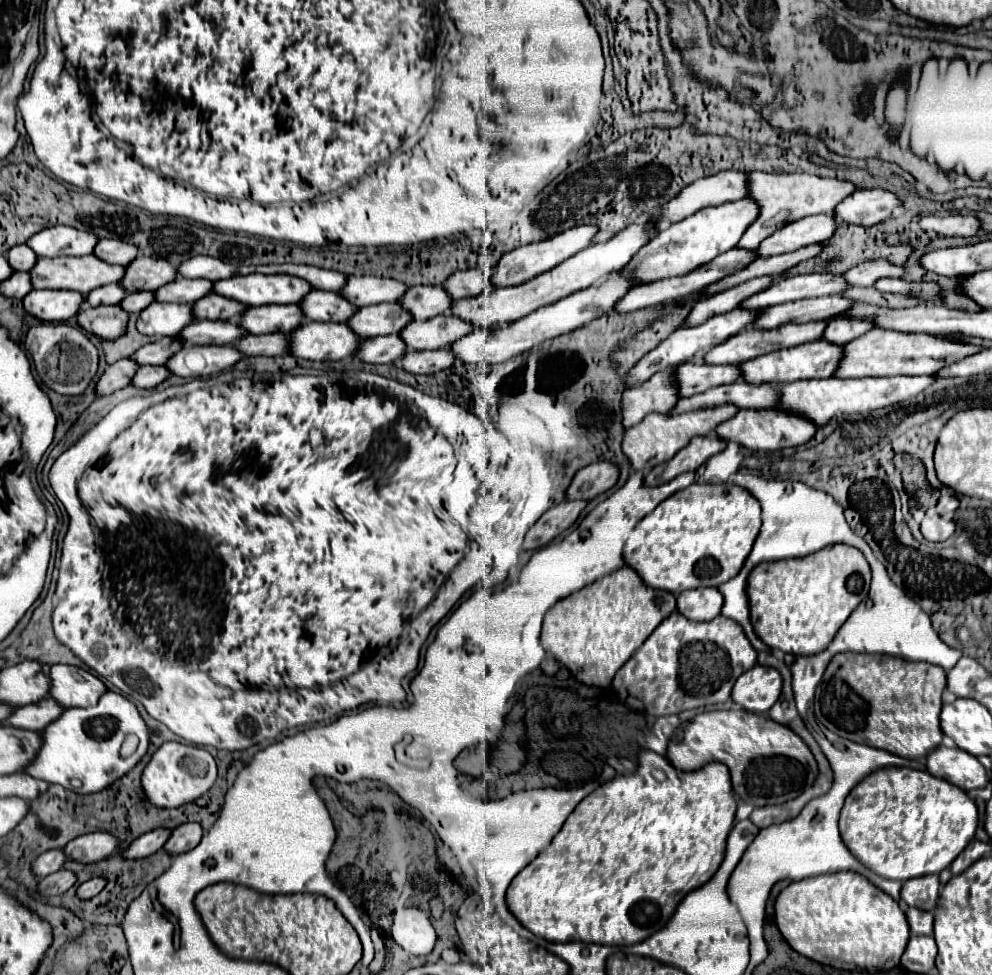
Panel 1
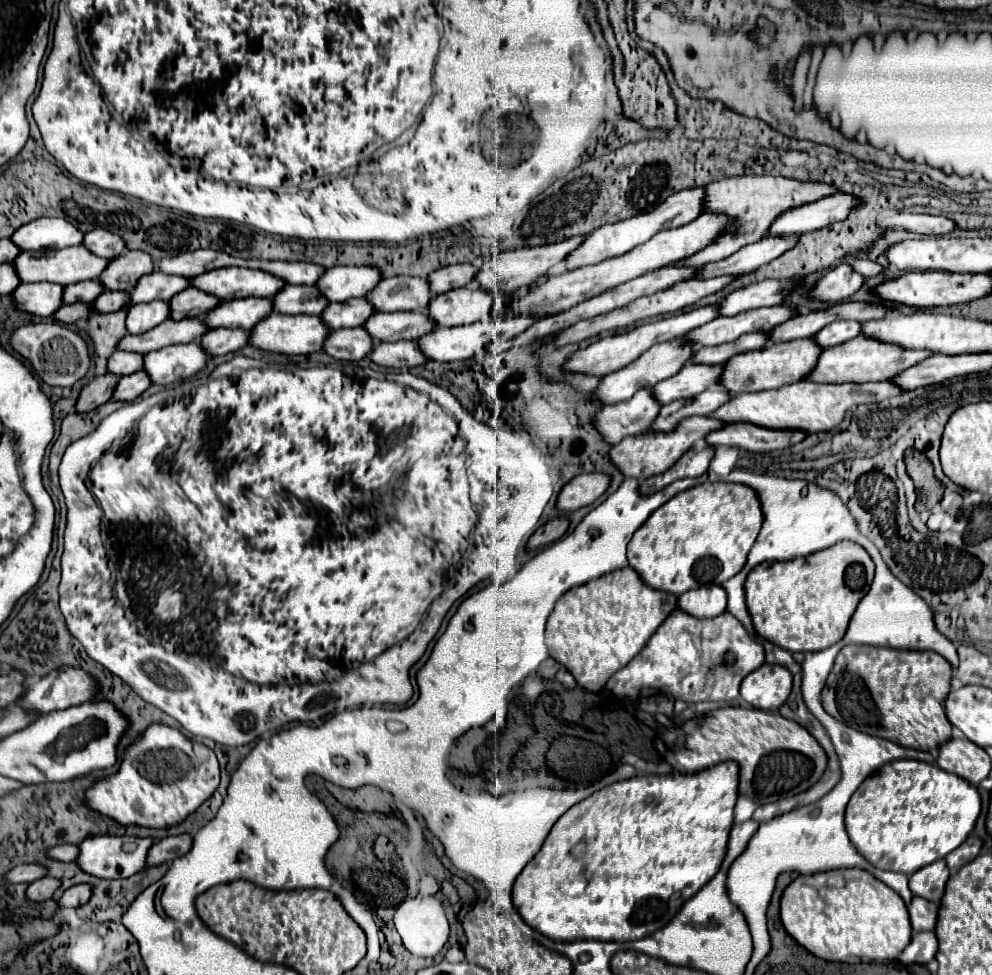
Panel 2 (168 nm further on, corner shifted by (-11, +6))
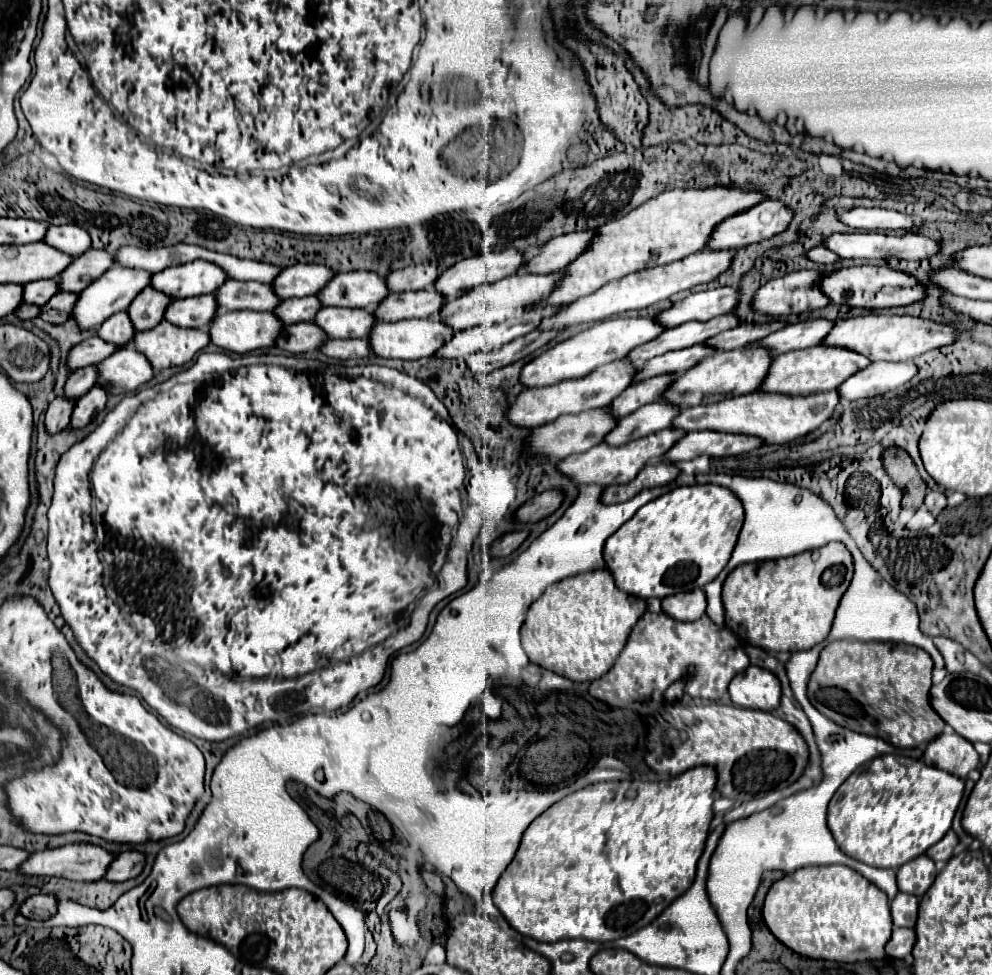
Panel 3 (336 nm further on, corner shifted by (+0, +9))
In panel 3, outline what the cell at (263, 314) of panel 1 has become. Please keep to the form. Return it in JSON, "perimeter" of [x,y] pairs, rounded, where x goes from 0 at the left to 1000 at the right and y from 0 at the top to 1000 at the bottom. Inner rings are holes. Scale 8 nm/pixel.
{"perimeter":[[[209,302],[209,304],[174,308],[166,318],[166,328],[182,336],[209,338],[217,322],[219,322],[217,304]]]}

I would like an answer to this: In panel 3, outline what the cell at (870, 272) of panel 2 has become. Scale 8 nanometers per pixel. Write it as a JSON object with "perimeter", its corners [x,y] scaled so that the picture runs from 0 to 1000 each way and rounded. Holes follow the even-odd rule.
{"perimeter":[[[830,252],[818,254],[818,256],[814,258],[814,265],[816,265],[816,267],[820,267],[820,269],[824,269],[824,271],[832,271],[832,273],[838,273],[838,271],[842,271],[842,269],[846,267],[846,263],[844,263],[844,261],[836,258],[836,256],[834,256],[834,254],[830,254]]]}

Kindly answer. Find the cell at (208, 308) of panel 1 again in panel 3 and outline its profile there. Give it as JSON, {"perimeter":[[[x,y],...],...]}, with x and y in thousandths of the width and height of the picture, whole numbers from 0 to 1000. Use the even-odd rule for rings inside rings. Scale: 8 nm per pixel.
{"perimeter":[[[152,293],[142,297],[140,304],[134,308],[134,312],[130,312],[128,320],[130,320],[130,328],[134,328],[134,336],[136,338],[150,338],[156,332],[160,332],[164,328],[166,322],[166,314],[170,314],[172,306],[154,297]]]}

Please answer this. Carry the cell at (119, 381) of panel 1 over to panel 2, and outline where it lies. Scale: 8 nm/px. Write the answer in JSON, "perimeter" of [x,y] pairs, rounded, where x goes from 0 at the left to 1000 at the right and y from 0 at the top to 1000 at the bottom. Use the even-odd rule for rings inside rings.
{"perimeter":[[[101,385],[95,387],[81,403],[81,409],[77,413],[77,422],[85,424],[85,422],[93,422],[99,415],[107,413],[113,409],[113,399],[117,399],[117,393],[121,391],[123,385]]]}

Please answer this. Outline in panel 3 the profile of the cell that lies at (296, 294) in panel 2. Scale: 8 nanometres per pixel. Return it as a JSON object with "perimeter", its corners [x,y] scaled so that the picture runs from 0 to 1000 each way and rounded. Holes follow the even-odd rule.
{"perimeter":[[[227,287],[219,299],[215,299],[219,308],[219,318],[265,318],[273,320],[281,306],[271,291],[259,289],[241,289],[241,287]]]}

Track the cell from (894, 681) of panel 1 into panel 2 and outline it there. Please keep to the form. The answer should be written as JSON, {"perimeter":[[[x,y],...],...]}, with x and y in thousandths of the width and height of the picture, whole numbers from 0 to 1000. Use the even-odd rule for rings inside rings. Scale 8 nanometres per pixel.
{"perimeter":[[[853,662],[843,674],[841,686],[829,709],[829,723],[841,735],[859,748],[875,754],[907,762],[917,768],[944,768],[958,758],[960,744],[952,731],[952,717],[958,711],[960,682],[946,670],[940,668],[905,668],[877,662]]]}

